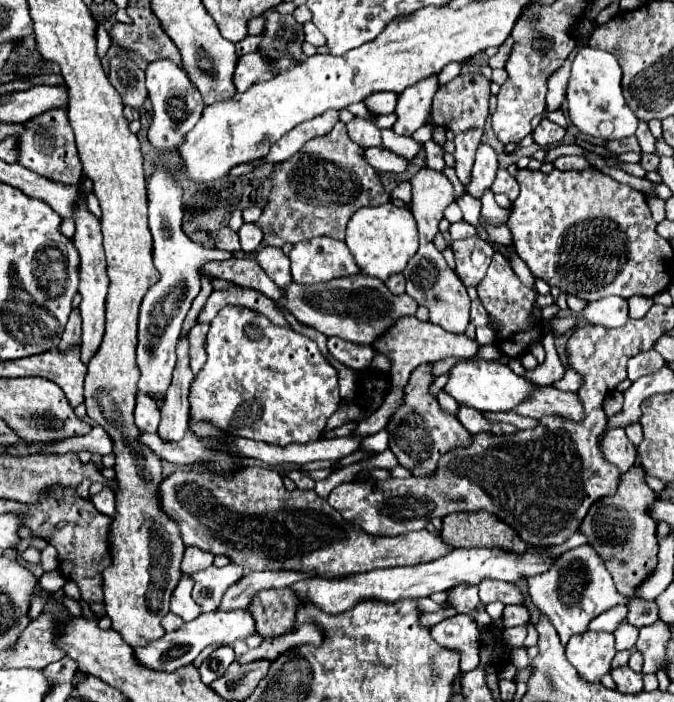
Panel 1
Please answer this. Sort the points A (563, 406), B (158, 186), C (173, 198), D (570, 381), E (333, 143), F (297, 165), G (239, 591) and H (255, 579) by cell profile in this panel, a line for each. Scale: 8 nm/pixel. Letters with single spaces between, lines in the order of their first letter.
A
B C
D
E F
G H

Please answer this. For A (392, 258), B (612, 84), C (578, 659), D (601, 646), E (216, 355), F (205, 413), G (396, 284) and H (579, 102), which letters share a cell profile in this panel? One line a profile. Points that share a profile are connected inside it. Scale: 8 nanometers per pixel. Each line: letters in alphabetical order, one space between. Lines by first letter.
A
B H
C D
E F
G

